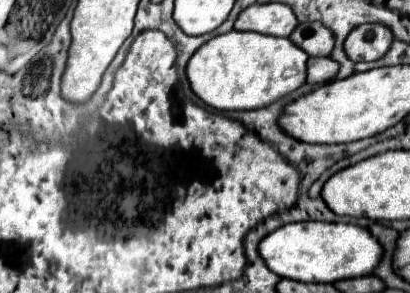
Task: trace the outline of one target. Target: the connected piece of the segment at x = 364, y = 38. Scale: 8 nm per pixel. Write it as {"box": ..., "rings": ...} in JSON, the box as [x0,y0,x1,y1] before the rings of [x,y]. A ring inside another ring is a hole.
{"box":[345,23,393,61],"rings":[[[365,23],[345,41],[347,57],[353,61],[377,61],[383,57],[393,43],[393,31],[383,23]]]}

